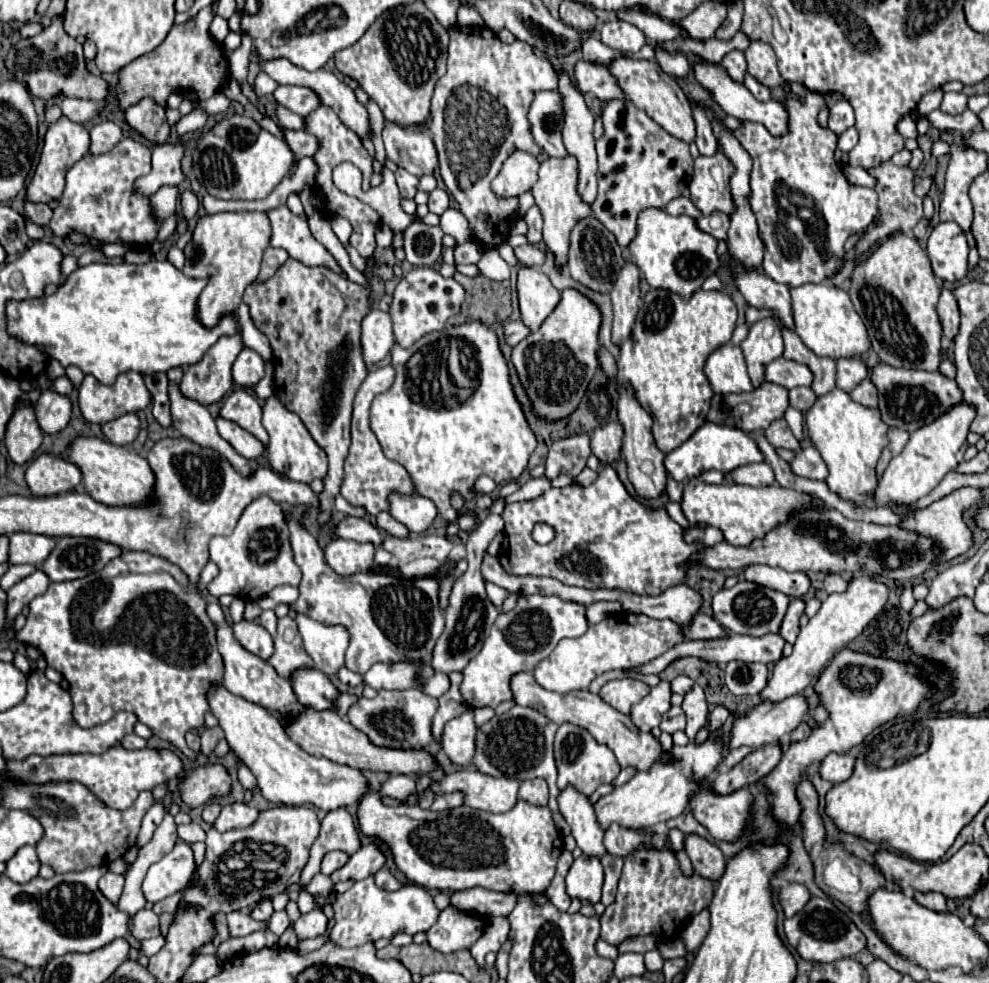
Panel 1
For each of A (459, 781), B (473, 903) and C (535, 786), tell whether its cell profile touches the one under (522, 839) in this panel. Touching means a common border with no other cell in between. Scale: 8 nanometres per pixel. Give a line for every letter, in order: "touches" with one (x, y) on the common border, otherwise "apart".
A: touches (490, 811)
B: touches (487, 889)
C: touches (532, 803)

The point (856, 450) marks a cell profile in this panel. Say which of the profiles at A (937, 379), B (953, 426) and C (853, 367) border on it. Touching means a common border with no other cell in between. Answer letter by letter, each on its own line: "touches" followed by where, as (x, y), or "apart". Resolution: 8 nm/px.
A: touches (880, 417)
B: touches (874, 492)
C: touches (842, 389)

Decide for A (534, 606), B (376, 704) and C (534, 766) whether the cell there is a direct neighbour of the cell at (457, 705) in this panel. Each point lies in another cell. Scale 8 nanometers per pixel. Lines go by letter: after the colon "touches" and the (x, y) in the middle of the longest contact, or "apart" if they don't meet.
A: touches (460, 692)
B: touches (432, 720)
C: apart

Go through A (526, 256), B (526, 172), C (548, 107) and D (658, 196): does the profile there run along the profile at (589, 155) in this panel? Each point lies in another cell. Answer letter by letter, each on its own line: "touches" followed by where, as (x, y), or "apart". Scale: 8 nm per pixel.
A: apart
B: apart
C: touches (563, 121)
D: touches (596, 174)

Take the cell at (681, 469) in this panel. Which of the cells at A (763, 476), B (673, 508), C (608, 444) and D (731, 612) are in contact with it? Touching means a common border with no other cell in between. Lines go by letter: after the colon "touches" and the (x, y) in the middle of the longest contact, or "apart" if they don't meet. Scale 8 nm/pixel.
A: touches (744, 465)
B: apart
C: apart
D: apart

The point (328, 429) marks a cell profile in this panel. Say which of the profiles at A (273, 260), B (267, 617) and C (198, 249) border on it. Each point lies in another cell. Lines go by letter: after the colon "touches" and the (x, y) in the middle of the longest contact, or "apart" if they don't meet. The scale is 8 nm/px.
A: touches (273, 275)
B: apart
C: touches (244, 291)

